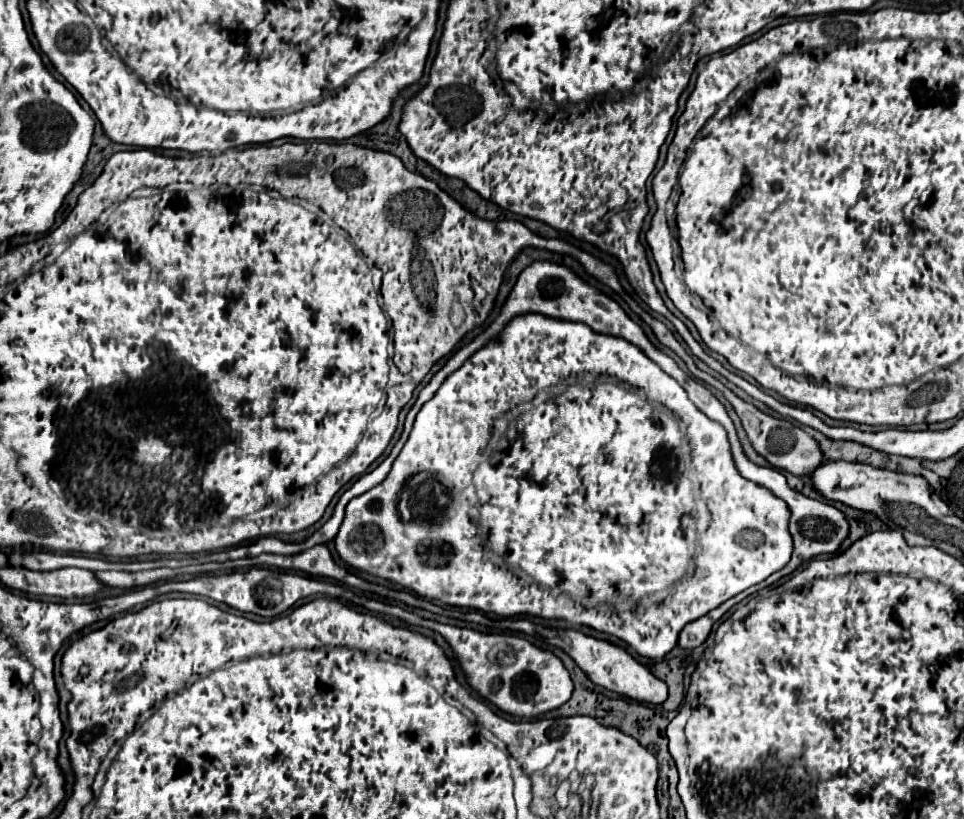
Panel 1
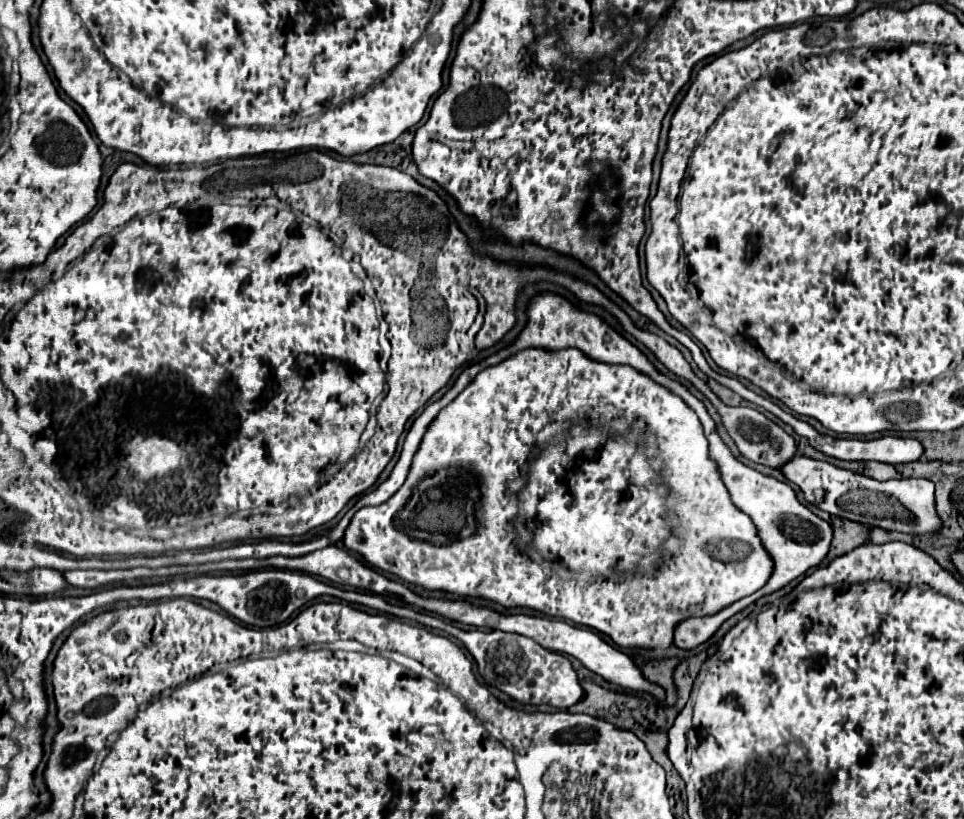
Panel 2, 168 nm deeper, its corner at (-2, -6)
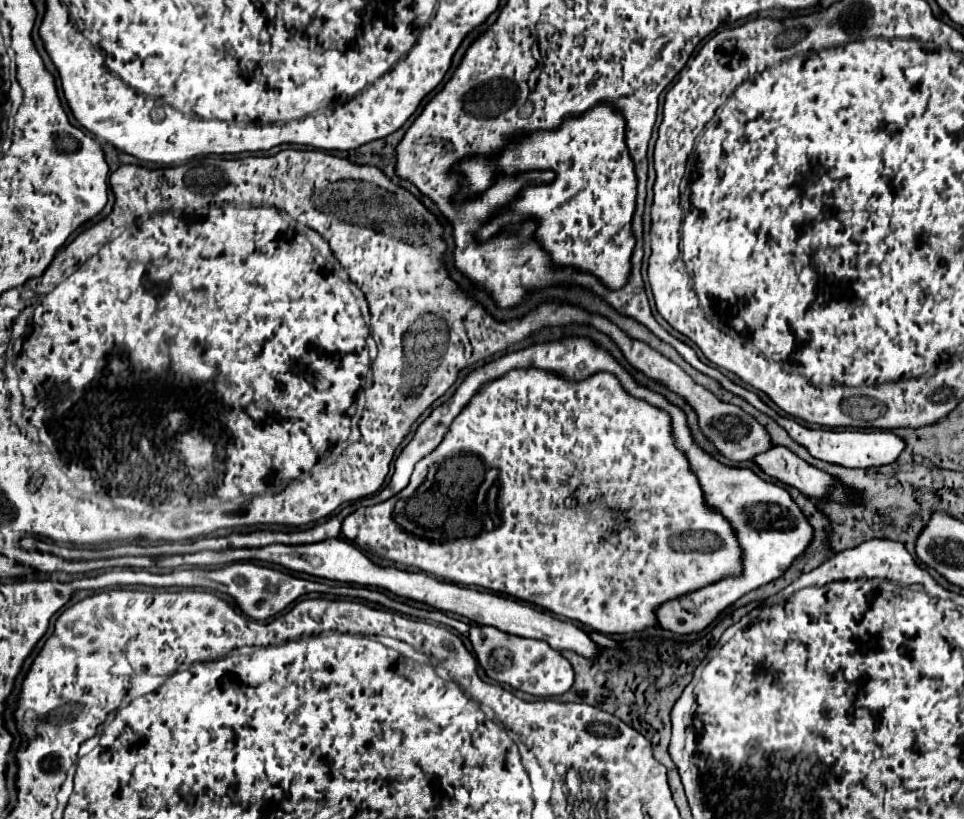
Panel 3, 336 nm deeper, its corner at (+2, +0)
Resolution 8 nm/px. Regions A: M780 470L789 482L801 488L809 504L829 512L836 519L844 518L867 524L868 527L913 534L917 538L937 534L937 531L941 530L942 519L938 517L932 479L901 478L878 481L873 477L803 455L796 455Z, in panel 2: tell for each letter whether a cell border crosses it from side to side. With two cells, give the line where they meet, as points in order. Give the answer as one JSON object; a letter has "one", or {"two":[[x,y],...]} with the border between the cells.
{"A":"one"}

